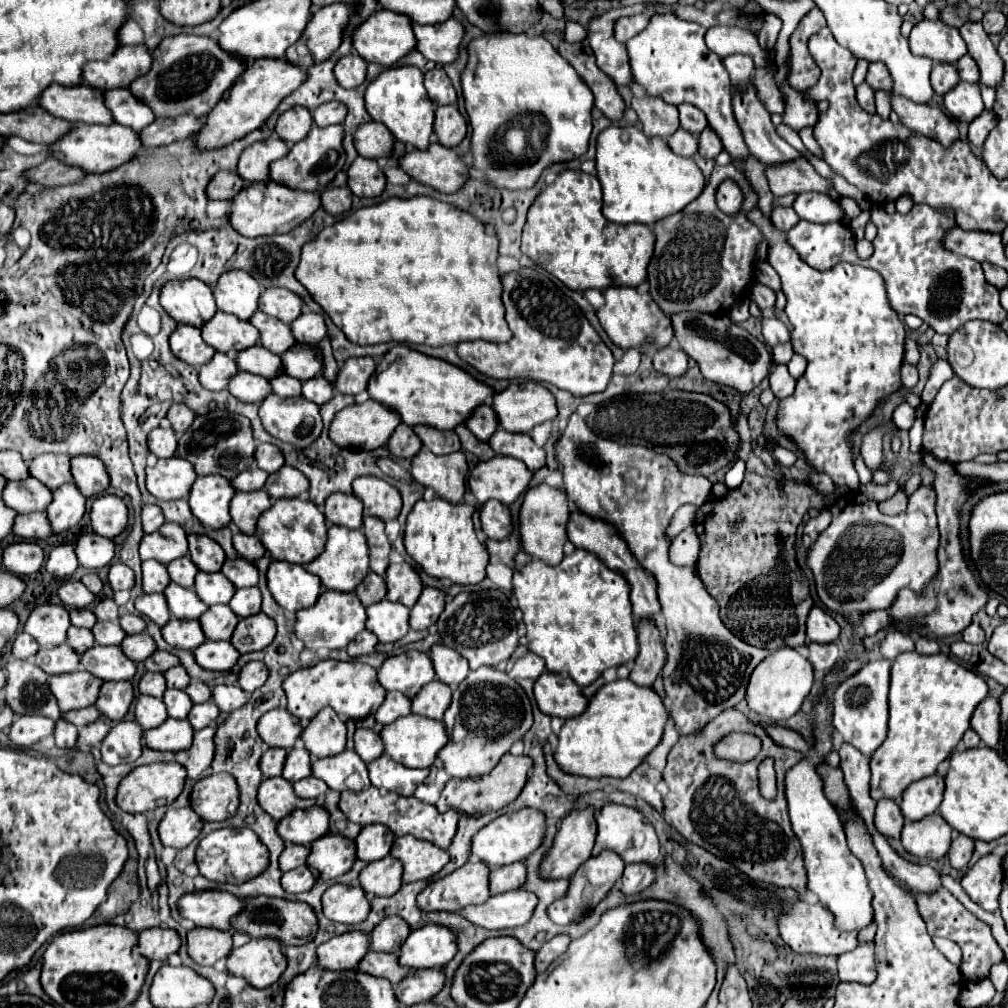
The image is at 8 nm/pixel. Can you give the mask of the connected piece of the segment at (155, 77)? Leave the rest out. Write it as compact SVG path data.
M188 34L166 36L152 50L150 72L138 76L134 84L128 86L128 90L148 104L156 118L174 118L180 114L194 114L196 118L204 118L242 74L242 68L244 62L226 56L214 38Z

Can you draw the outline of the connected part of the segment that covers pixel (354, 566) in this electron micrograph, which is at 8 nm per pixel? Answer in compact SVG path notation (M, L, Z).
M330 526L328 528L328 542L324 552L306 564L306 570L310 574L316 574L322 582L324 588L338 590L338 592L352 592L368 574L368 548L366 548L366 538L362 536L362 530L350 530L342 526Z

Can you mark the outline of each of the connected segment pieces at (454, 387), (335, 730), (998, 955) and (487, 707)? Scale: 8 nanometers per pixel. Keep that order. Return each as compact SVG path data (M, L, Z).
M398 344L386 352L382 362L376 366L368 380L368 394L372 400L394 410L404 424L426 424L438 430L452 430L454 426L466 422L466 416L470 416L478 404L486 402L494 390L446 360L432 358Z
M322 708L302 730L300 738L314 758L334 756L346 746L346 724L332 708Z
M940 886L936 892L932 894L924 894L918 892L916 894L916 904L918 904L918 912L922 916L922 920L928 926L930 936L942 936L942 938L950 938L954 940L960 948L962 948L962 962L960 962L960 972L966 980L984 980L990 972L990 968L998 962L1004 960L1004 952L1002 948L996 944L990 926L982 920L978 920L974 914L970 914L962 902L958 902L944 886Z
M478 668L454 690L450 708L444 712L448 744L438 752L450 778L478 778L494 768L498 760L532 726L532 706L526 692L506 674L494 668Z

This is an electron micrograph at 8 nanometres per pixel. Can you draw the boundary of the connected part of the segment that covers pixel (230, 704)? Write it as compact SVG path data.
M214 686L212 688L212 702L220 708L220 712L234 712L238 710L242 704L246 704L248 694L242 692L242 688L238 686Z

